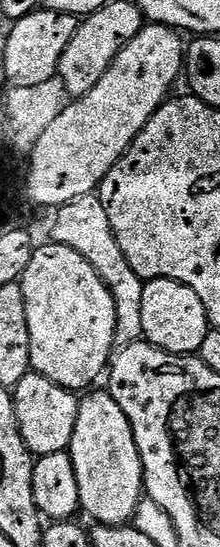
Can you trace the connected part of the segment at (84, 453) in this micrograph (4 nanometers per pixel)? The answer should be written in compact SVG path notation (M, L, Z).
M95 388L79 398L77 428L73 428L69 453L73 460L73 472L77 472L82 513L96 518L96 523L105 526L128 525L145 494L143 461L133 428L125 412L121 412L121 404L117 404L106 389Z

